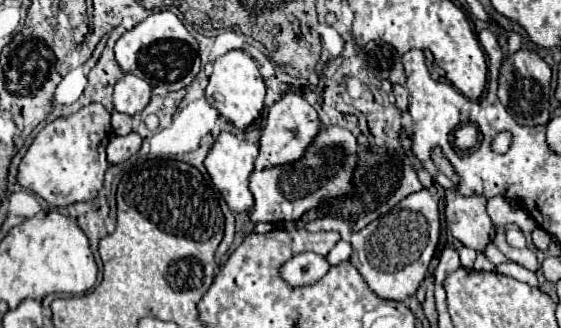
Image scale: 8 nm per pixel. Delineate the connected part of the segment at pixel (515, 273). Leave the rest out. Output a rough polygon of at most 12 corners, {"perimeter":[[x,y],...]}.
{"perimeter":[[514,262],[500,264],[496,271],[532,287],[536,274]]}

